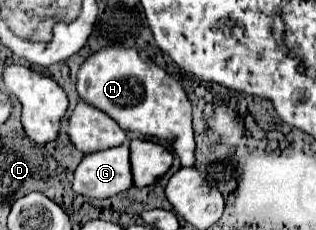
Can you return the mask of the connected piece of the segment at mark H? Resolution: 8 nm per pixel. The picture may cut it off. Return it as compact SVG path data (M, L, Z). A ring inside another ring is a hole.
M106 47L90 55L80 71L76 89L82 101L102 109L124 131L142 133L166 141L174 147L182 167L194 165L194 131L192 131L192 105L184 89L160 69L146 53L126 47Z

